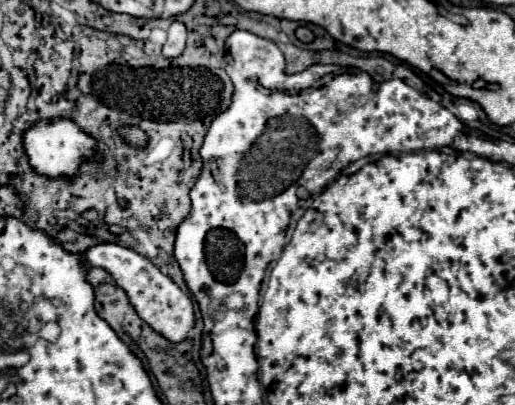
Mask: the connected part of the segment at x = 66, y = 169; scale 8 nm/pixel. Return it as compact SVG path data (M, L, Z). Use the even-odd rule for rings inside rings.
M70 119L36 123L24 133L24 149L34 171L46 177L74 177L82 159L98 159L98 153L94 151L94 139L82 133L80 127Z

